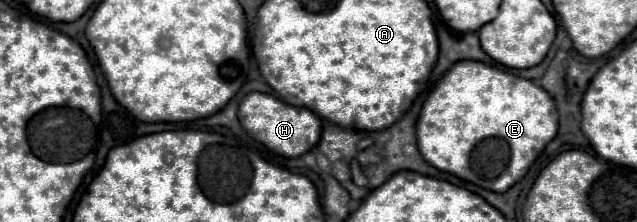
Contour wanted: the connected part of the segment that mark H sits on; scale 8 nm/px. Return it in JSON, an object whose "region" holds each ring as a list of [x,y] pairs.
{"region":[[[249,92],[239,104],[239,110],[241,110],[241,126],[247,130],[247,134],[257,142],[265,144],[275,154],[287,158],[297,158],[309,152],[311,148],[315,148],[321,136],[321,120],[311,110],[289,106],[271,94]]]}

